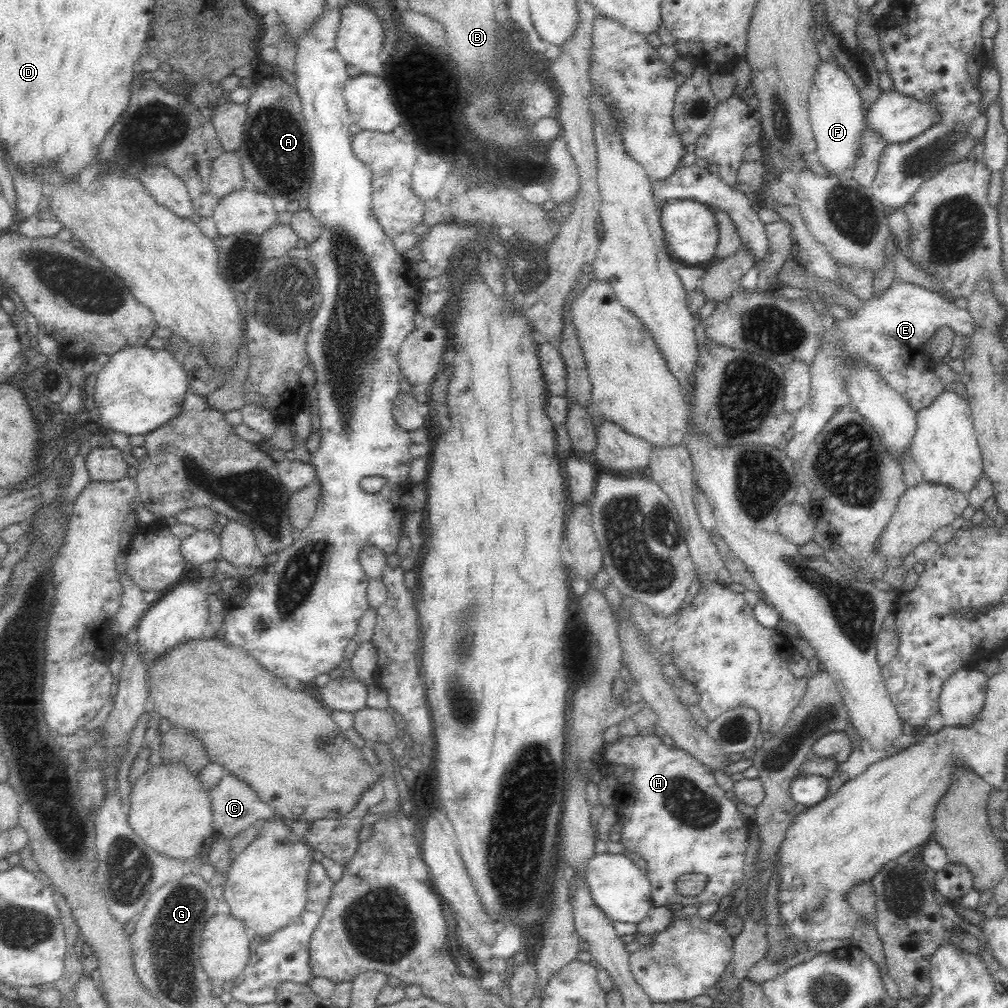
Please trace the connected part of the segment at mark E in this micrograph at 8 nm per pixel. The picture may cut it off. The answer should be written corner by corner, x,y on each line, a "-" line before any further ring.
896,280
891,282
889,288
881,296
872,295
867,301
863,301
862,306
858,310
852,311
852,316
849,318
836,320
825,336
823,347
810,364
812,377
810,398
794,414
795,419
791,426
794,429
794,435
791,440
786,442
783,448
786,457
792,462
800,462
806,450
809,449
813,440
818,436
818,432
830,420
830,416
838,410
838,406
842,406
842,404
852,405
848,393
844,391
844,385
842,385
846,372
849,367
853,366
851,361
862,361
862,363
872,365
888,383
888,386
903,394
906,402
916,412
930,406
934,399
937,399
938,395
945,391
945,386
932,370
932,365
924,359
924,342
940,327
948,327
954,331
955,335
965,335
966,338
969,338
975,331
975,320
962,303
951,302
940,293

